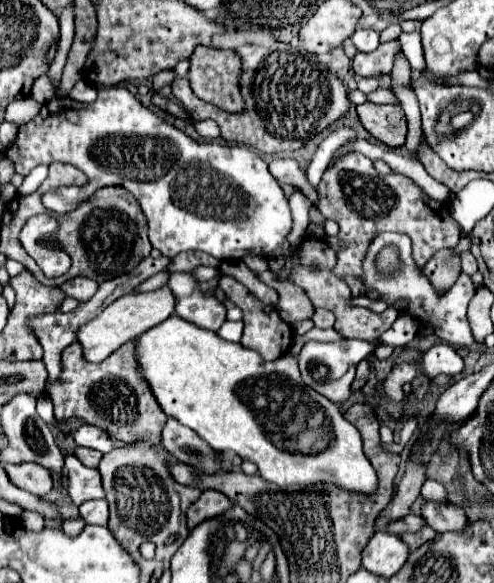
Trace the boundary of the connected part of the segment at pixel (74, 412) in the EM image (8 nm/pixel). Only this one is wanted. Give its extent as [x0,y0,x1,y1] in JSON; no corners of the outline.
[47,341,167,445]

